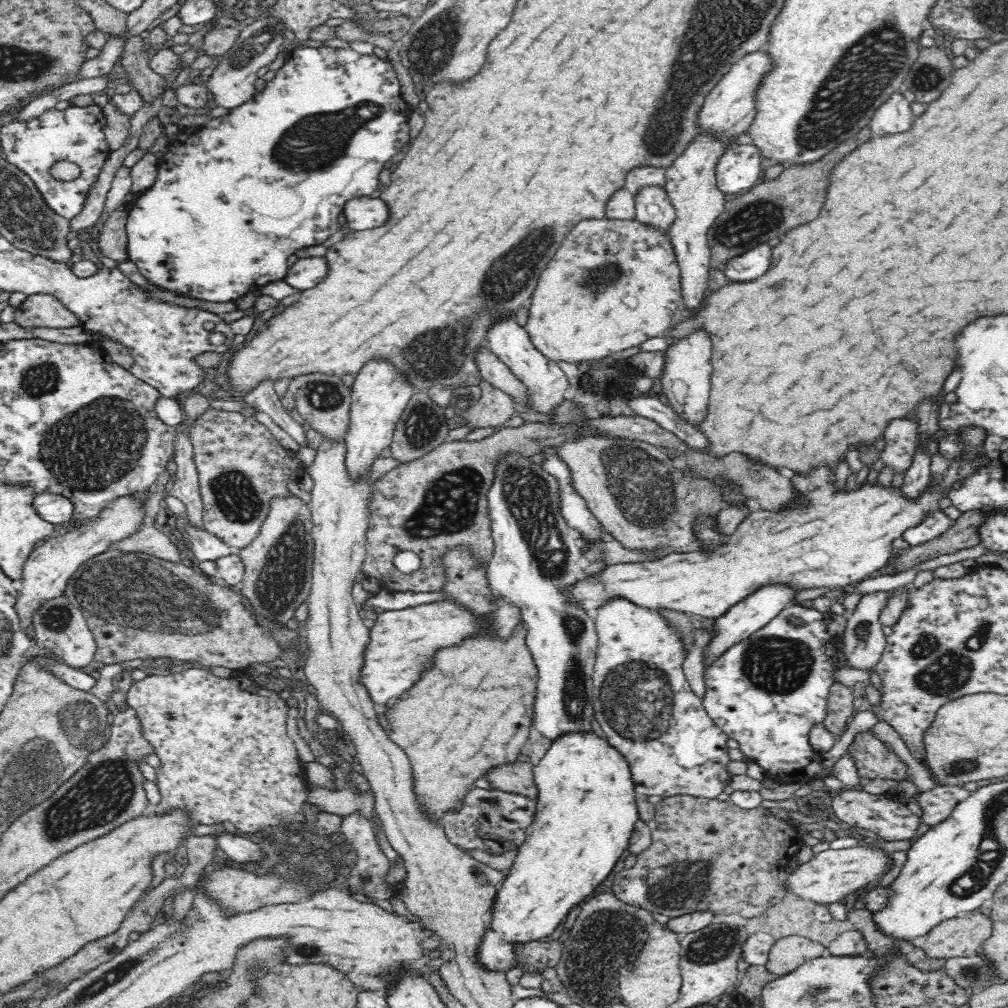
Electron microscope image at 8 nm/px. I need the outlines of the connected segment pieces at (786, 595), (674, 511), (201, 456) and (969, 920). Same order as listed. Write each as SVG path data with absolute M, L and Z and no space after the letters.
M786 581L781 583L772 583L761 586L758 590L755 590L752 594L749 594L744 600L741 600L735 606L732 606L730 610L726 611L724 616L716 619L712 625L712 633L714 638L710 642L710 648L708 648L708 658L706 658L706 667L727 648L730 648L733 644L738 644L741 640L752 636L753 632L760 630L765 624L768 624L773 618L776 618L784 608L788 608L792 605L792 600L798 596L800 587L792 585Z
M586 432L578 438L570 436L561 443L553 447L555 458L567 466L569 472L569 486L573 491L584 499L586 506L592 510L592 514L598 518L598 522L614 535L620 543L624 543L630 549L648 547L653 549L660 545L668 553L692 552L698 550L698 540L695 540L692 530L692 521L696 512L698 516L714 516L718 512L729 506L728 499L724 498L724 490L718 482L714 480L704 480L696 478L682 468L676 466L676 462L660 448L640 442L640 440L630 440L622 436L604 436L598 432Z
M209 406L184 427L193 444L193 459L198 471L199 493L203 504L203 526L235 551L248 546L258 536L260 527L268 516L269 498L290 493L288 480L292 475L304 476L304 466L295 452L284 449L274 439L266 426L239 412L217 410Z
M974 909L940 923L928 932L921 945L932 958L972 957L978 955L981 944L992 931L992 919Z

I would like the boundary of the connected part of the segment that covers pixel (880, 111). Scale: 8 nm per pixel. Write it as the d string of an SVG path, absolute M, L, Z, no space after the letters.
M900 92L892 94L888 102L876 109L869 122L869 129L874 136L884 136L892 132L900 132L904 128L910 128L914 114L910 110L910 104Z

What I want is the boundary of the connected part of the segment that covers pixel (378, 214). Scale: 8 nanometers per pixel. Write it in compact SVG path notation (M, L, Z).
M377 194L374 198L372 196L359 196L348 199L342 211L347 225L354 231L366 231L378 228L378 226L384 226L390 220L390 208Z

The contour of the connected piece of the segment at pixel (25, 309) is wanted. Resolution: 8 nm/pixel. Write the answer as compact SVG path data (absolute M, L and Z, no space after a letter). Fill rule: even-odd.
M47 294L28 295L16 308L14 322L24 328L72 328L82 324L60 300Z

